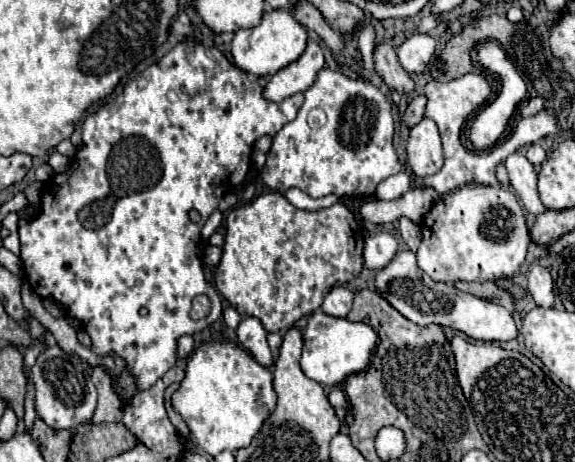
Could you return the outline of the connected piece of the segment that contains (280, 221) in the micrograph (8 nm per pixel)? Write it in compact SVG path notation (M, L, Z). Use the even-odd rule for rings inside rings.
M271 191L243 207L231 209L225 215L225 229L223 257L215 273L215 287L239 315L255 315L269 333L285 333L301 317L319 309L323 297L335 285L349 283L363 269L363 229L341 203L311 213L295 209L281 193Z

